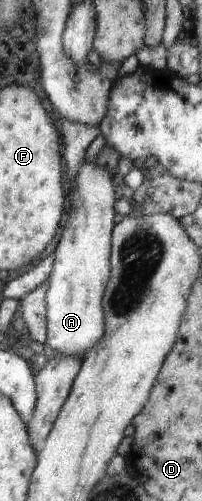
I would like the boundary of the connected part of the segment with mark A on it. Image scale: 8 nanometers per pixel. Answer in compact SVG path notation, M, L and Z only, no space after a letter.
M96 160L84 162L78 170L78 174L72 178L72 192L74 192L74 202L72 202L72 212L64 234L60 236L60 242L54 252L54 262L51 274L48 278L48 290L45 296L47 338L46 344L64 356L78 356L84 360L84 356L98 344L102 342L102 336L106 332L106 318L102 310L102 298L110 280L110 258L111 258L111 237L115 226L114 203L118 199L114 192L113 176L100 166Z

